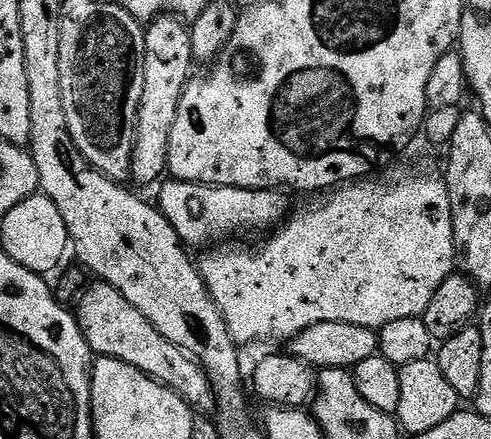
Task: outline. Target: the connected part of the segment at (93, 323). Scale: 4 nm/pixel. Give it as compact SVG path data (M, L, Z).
M96 280L93 283L78 298L80 331L86 336L93 355L122 360L182 396L197 411L215 411L216 397L212 395L212 385L200 363L182 348L170 344L170 340L166 340L166 336L162 336L162 332L158 332L158 328L154 328L154 324L150 324L150 320L146 320L138 308L134 308L134 304L130 304L130 300L118 292L118 288L109 282Z

